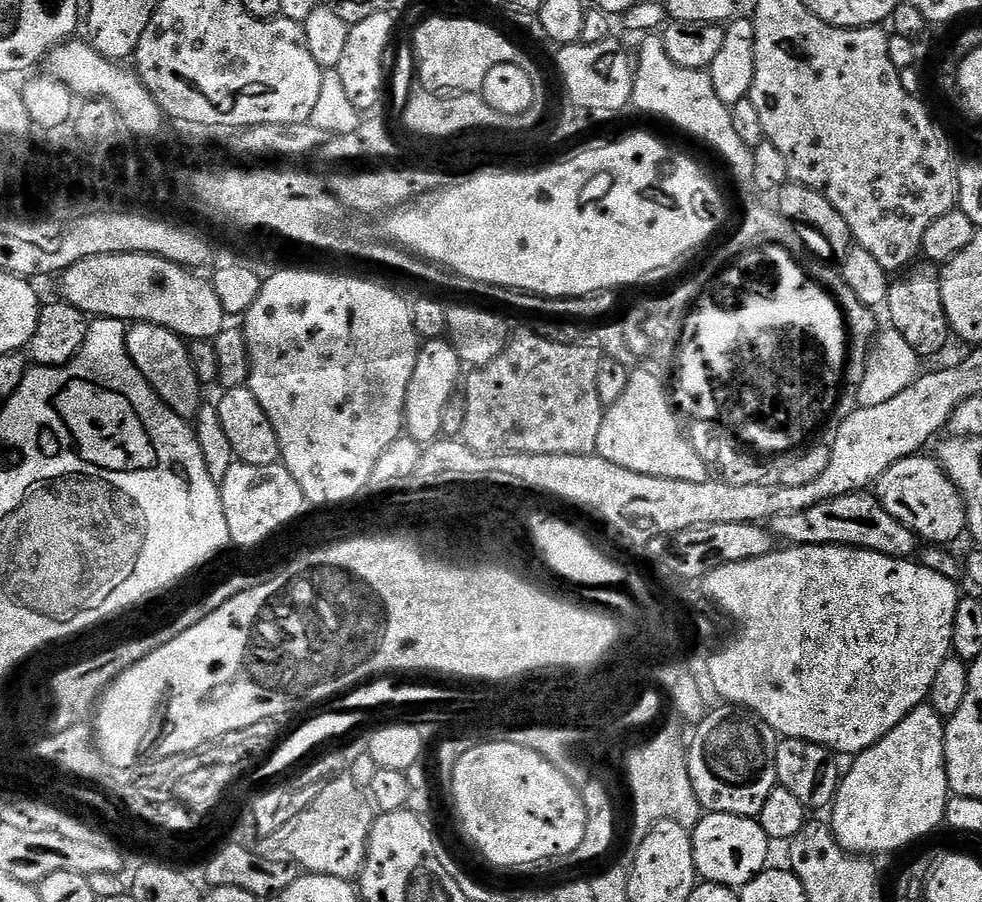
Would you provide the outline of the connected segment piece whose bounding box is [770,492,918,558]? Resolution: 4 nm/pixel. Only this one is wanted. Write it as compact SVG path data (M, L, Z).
M864 492L818 502L818 506L810 506L810 510L798 510L798 514L782 514L770 521L770 531L777 541L784 540L780 542L788 546L846 544L850 548L869 548L901 558L911 557L918 548L916 533L891 516L875 495Z

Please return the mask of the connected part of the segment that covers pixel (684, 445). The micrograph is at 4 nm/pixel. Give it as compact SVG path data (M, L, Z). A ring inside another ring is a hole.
M644 368L635 370L622 396L606 408L602 430L598 430L595 455L606 458L606 462L614 462L614 466L634 470L634 474L650 474L654 478L670 478L678 482L706 482L710 479L706 466L702 458L694 454L694 446L688 440L685 429L680 429L680 420L675 411L677 409L670 399L669 389L668 392L664 389L663 382Z

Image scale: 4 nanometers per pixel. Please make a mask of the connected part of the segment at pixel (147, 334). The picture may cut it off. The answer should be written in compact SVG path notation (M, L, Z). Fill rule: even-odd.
M133 323L128 329L128 353L146 378L146 382L160 395L160 400L170 410L185 418L195 417L202 405L202 385L194 374L188 344L184 337L153 324Z

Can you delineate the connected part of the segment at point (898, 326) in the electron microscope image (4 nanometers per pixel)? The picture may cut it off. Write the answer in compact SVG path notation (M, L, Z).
M921 261L907 269L889 285L886 309L893 329L899 331L920 358L938 355L946 346L952 331L945 318L941 300L941 269L937 263Z

